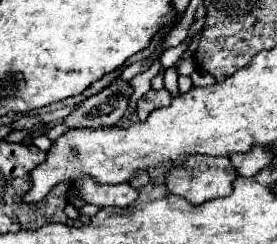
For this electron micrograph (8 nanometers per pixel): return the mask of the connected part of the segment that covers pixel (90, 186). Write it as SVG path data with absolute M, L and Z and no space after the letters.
M83 178L75 182L75 188L79 190L79 196L87 204L97 204L97 206L125 208L137 200L137 190L131 188L127 182L111 186L111 184L99 184L95 180Z

